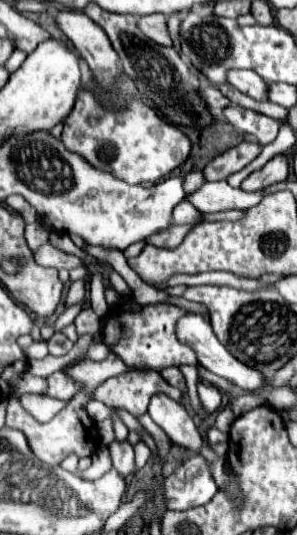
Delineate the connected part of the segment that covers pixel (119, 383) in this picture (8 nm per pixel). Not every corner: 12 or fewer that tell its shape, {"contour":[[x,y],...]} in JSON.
{"contour":[[139,369],[103,381],[91,391],[133,417],[147,413],[157,393],[175,401],[181,391],[157,371]]}

